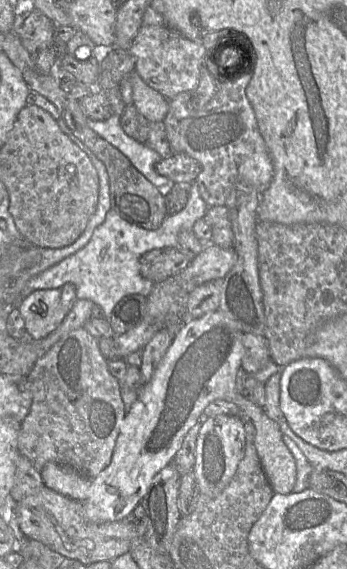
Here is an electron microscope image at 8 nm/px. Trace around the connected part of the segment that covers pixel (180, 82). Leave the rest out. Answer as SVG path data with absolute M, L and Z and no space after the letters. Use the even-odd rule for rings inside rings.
M166 25L141 26L129 52L136 58L135 72L149 87L168 100L198 87L207 53L201 40L190 40Z

